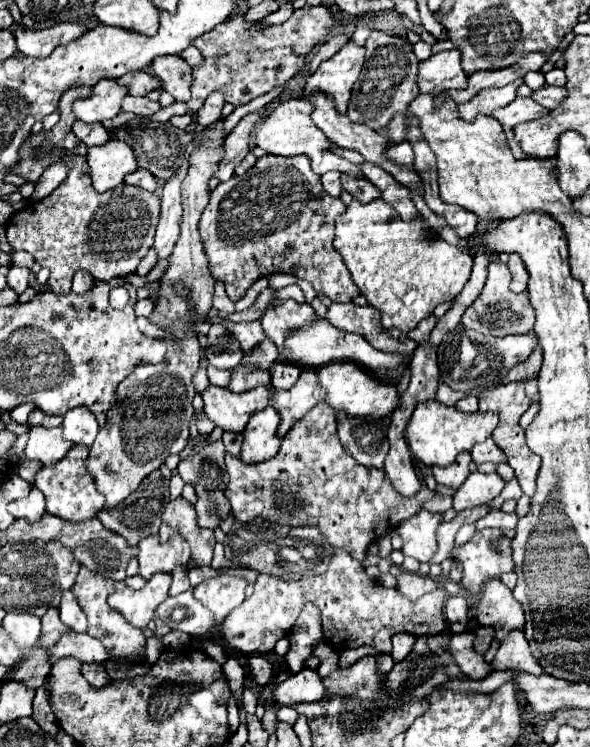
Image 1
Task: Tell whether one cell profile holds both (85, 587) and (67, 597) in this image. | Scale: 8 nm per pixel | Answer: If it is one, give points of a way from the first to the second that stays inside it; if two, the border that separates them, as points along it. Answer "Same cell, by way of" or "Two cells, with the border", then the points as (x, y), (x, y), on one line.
Two cells, with the border (72, 589), (74, 591), (74, 594), (77, 596), (80, 608), (82, 608), (84, 614), (86, 614), (87, 616), (87, 633)

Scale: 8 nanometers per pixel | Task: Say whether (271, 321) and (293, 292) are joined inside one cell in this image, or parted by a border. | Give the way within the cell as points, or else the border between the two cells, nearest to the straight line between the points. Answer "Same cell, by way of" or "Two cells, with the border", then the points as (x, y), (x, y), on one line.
Two cells, with the border (272, 305), (277, 304), (278, 302), (285, 302), (286, 300), (295, 300), (299, 303), (305, 303)

